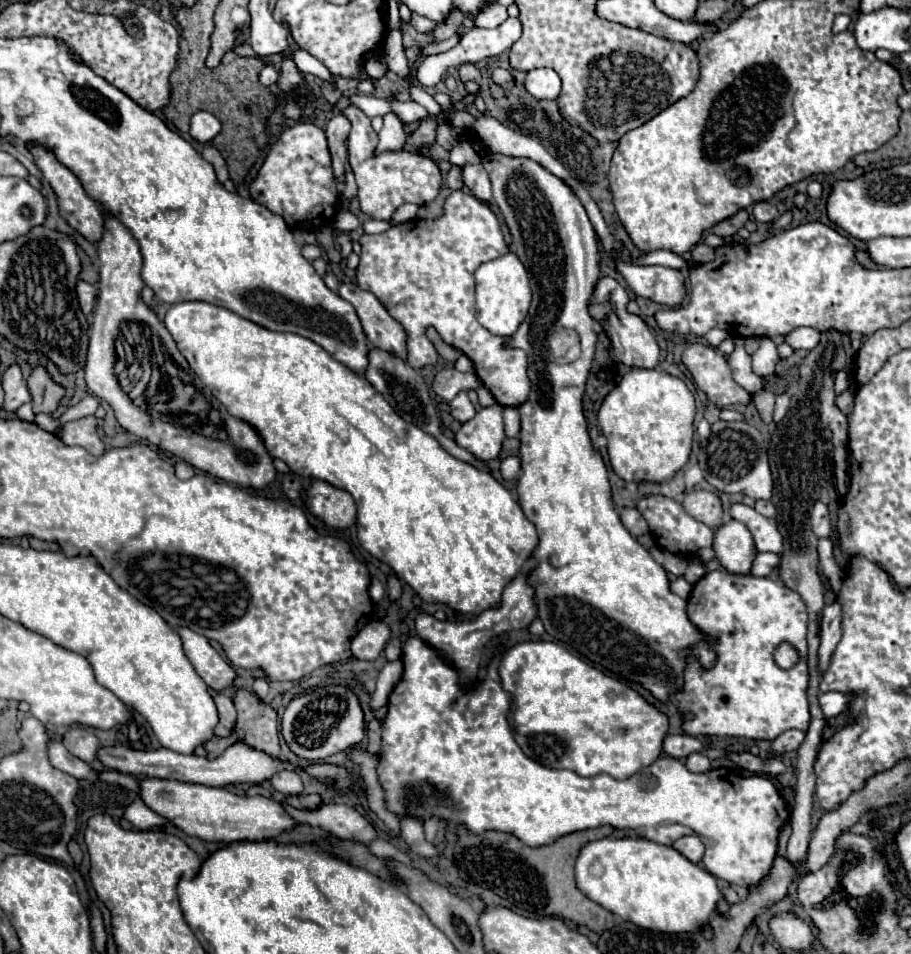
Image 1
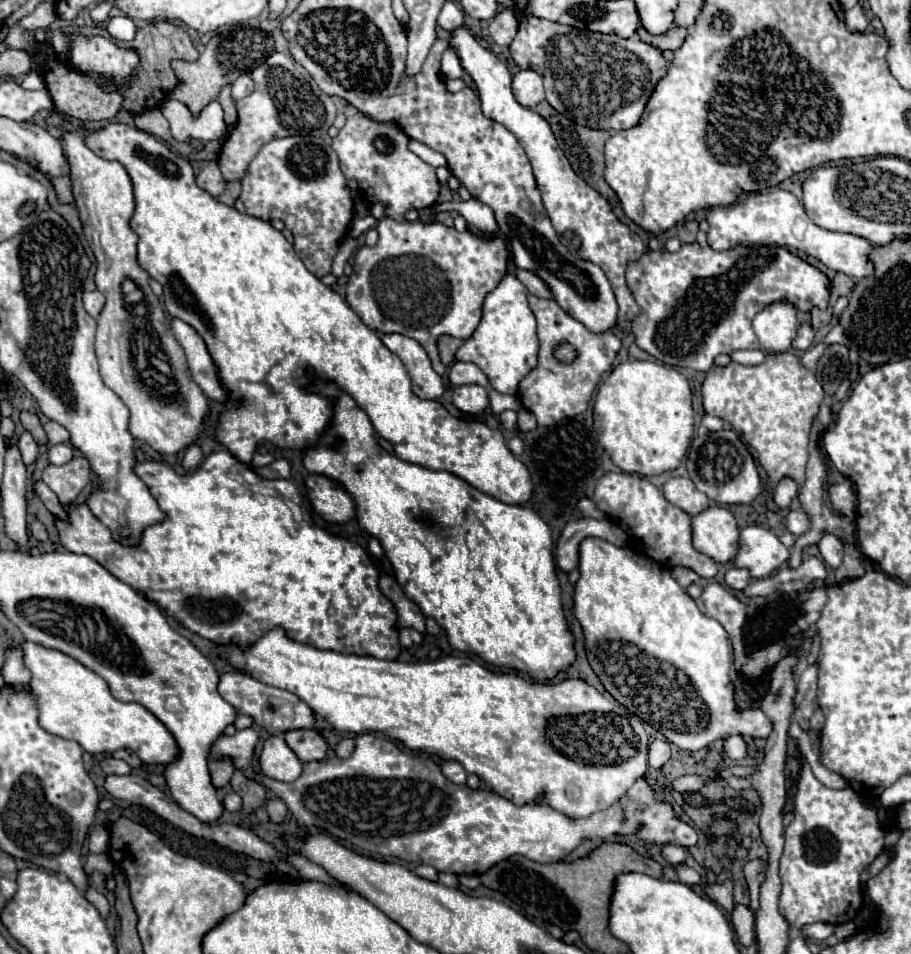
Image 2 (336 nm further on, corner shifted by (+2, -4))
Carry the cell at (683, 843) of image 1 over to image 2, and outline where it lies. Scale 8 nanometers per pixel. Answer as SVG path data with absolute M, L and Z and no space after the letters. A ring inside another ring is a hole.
M666 844L662 846L662 856L668 864L684 864L686 860L686 850L682 846L674 846L674 844Z

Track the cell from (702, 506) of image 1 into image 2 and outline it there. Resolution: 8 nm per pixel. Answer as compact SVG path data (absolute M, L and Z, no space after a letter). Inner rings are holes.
M670 478L662 486L662 492L670 504L678 506L680 510L684 510L690 516L696 516L710 506L710 500L706 498L706 494L696 490L690 478Z

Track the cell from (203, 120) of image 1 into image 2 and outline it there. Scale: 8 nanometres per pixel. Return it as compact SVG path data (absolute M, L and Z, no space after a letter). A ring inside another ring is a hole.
M166 98L162 104L162 114L170 122L172 136L178 142L186 142L188 138L208 142L218 140L226 132L226 124L222 118L222 106L218 102L210 102L202 108L198 116L190 112L188 106L184 106L178 100Z

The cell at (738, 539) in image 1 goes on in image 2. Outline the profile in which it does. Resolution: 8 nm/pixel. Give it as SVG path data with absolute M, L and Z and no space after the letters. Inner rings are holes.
M710 506L692 518L694 548L720 564L728 564L738 554L740 532L736 518L720 506Z

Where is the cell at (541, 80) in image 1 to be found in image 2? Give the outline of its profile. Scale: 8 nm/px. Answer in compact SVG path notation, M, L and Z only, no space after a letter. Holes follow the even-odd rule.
M520 70L512 80L512 92L522 106L534 108L544 100L542 76L534 70Z

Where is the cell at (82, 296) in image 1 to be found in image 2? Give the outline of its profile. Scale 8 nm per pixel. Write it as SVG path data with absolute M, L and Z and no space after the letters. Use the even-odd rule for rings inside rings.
M98 290L84 292L84 308L92 318L98 318L100 310L104 308L104 296Z

